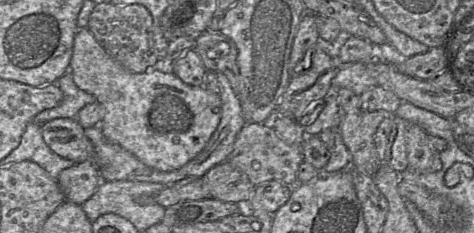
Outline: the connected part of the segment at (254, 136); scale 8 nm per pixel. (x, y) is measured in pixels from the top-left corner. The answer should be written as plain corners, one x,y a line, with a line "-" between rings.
271,121
263,124
247,122
237,135
234,149
226,161
246,174
255,186
273,180
295,186
304,156
302,145
290,145
283,141
271,126

